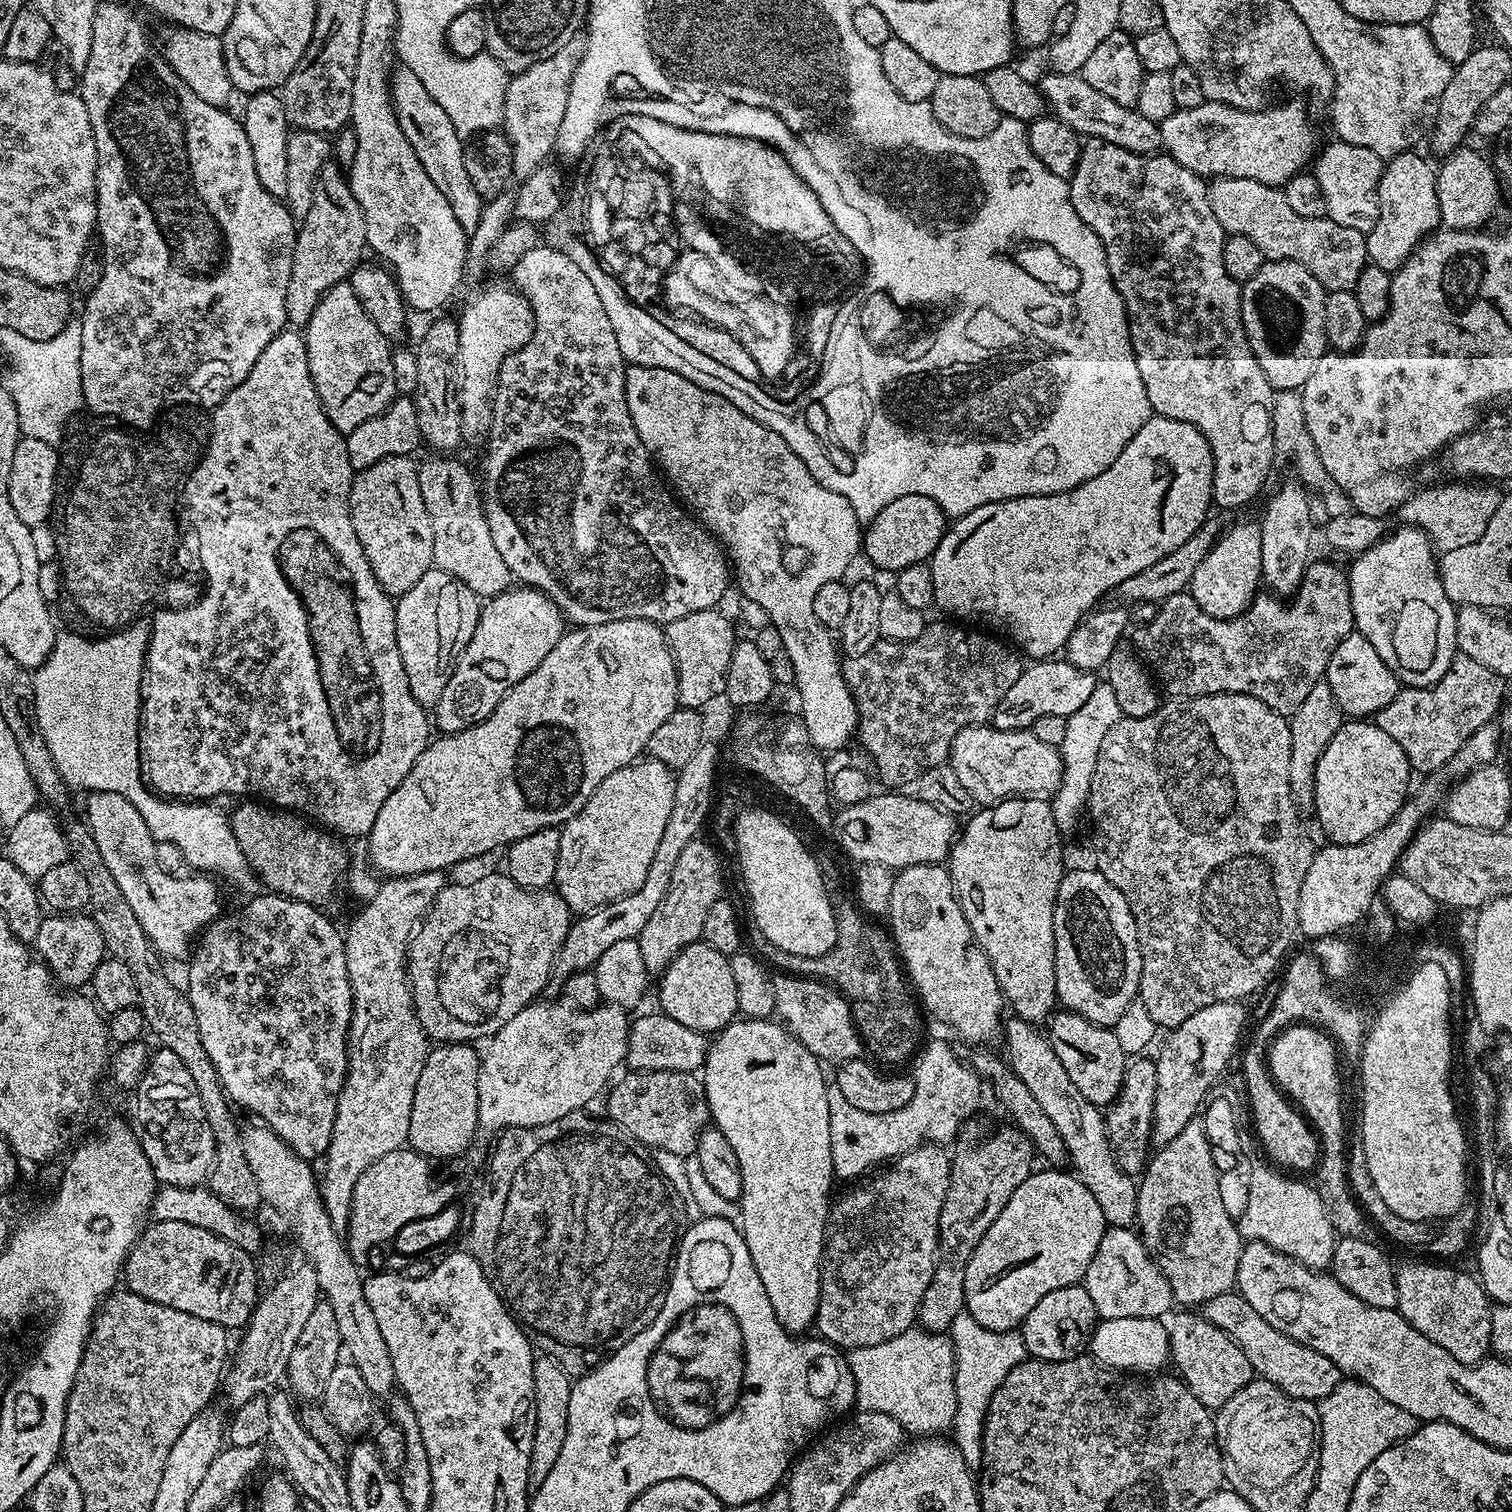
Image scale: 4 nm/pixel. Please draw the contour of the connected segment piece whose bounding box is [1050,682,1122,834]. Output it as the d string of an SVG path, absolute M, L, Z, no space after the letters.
M1107 682L1097 683L1094 694L1090 694L1084 705L1068 717L1066 726L1066 742L1059 748L1060 757L1064 760L1064 773L1058 790L1052 793L1050 803L1054 810L1054 822L1058 822L1058 830L1068 834L1076 828L1080 816L1085 815L1090 794L1090 782L1094 774L1094 766L1098 762L1098 750L1102 746L1102 738L1110 734L1110 726L1122 719L1118 698L1114 698L1114 690L1110 690Z

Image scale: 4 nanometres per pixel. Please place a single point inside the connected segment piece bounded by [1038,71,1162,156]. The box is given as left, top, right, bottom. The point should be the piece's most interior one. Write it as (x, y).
(1069, 97)

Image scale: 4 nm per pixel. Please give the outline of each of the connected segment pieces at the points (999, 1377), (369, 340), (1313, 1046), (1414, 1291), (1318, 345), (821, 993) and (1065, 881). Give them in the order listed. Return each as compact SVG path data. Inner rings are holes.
M967 1310L960 1312L951 1322L949 1340L955 1354L955 1418L953 1420L953 1443L962 1454L971 1472L978 1472L982 1462L981 1438L984 1433L986 1410L995 1390L1005 1380L1014 1366L1027 1359L1023 1335L1016 1330L998 1332L986 1330Z
M347 283L335 284L314 306L310 322L303 329L304 345L314 390L324 412L339 432L349 433L354 426L370 422L392 405L398 393L394 386L393 345L370 322L370 314L362 310L354 290Z
M1295 1024L1285 1028L1271 1043L1267 1055L1268 1069L1278 1088L1299 1108L1316 1133L1318 1163L1312 1174L1312 1185L1322 1200L1337 1235L1377 1243L1379 1231L1348 1185L1346 1118L1336 1056L1338 1057L1338 1052L1335 1043L1324 1030L1313 1025Z
M1406 1264L1396 1271L1396 1309L1420 1334L1446 1350L1455 1361L1475 1367L1491 1351L1493 1305L1479 1279L1448 1266Z
M1269 260L1254 278L1243 281L1240 309L1250 350L1254 350L1254 358L1258 358L1258 366L1262 366L1273 390L1303 388L1328 348L1326 293L1318 278L1298 262Z
M796 974L772 976L774 986L775 1015L786 1025L806 1050L810 1050L821 1062L829 1060L832 1066L839 1066L865 1055L860 1031L852 1017L852 1005L837 992L831 983L819 978L801 978ZM780 975L780 976L778 976Z
M1095 867L1065 871L1058 886L1054 906L1054 974L1056 998L1061 1009L1078 1014L1103 1028L1112 1028L1126 1014L1126 1006L1137 999L1140 991L1142 958L1134 914L1124 895Z

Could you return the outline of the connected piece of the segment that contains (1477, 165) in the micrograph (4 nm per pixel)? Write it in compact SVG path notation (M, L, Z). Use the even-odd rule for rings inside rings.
M1461 146L1443 157L1436 168L1436 193L1440 222L1444 228L1476 230L1496 212L1502 197L1502 181L1490 160L1469 146Z

